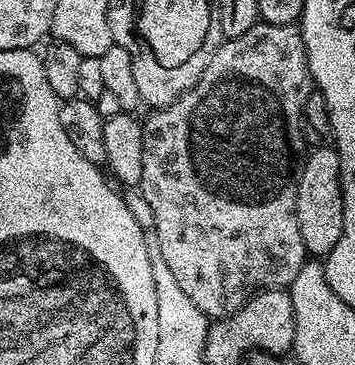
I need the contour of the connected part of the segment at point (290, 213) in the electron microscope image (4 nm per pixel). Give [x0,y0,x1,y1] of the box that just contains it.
[138,21,312,320]

